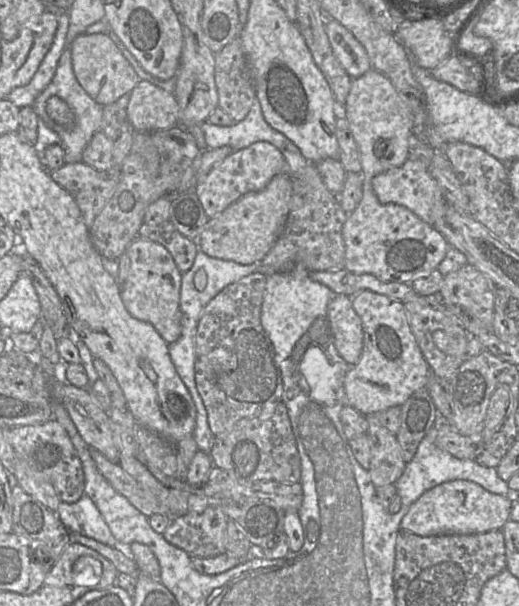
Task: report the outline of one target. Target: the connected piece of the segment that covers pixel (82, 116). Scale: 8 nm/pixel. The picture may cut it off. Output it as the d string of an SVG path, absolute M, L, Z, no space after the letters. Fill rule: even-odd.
M67 48L59 59L53 79L37 96L31 107L47 128L54 130L60 135L59 145L61 145L64 149L65 163L70 164L82 161L83 153L87 144L89 143L93 135L101 130L103 119L103 105L98 104L96 101L94 101L78 82L73 71L71 54ZM52 95L56 95L59 98L63 99L72 108L75 114L75 125L72 129L65 129L54 123L51 119L48 119L48 115L45 110L45 104L47 99Z

